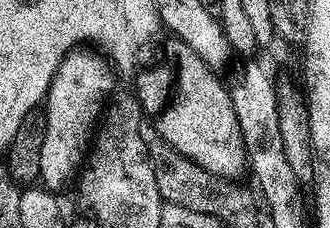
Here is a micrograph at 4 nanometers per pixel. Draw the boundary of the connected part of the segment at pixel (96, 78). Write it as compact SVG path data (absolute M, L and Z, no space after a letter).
M75 49L64 57L44 100L46 128L39 178L47 190L55 193L69 184L71 186L79 176L92 146L92 136L103 114L104 104L116 87L116 71L111 60L105 54L81 50L84 49Z

